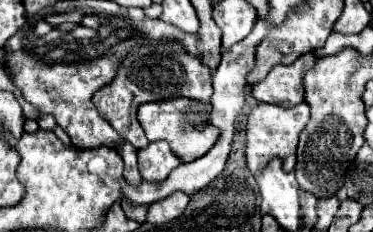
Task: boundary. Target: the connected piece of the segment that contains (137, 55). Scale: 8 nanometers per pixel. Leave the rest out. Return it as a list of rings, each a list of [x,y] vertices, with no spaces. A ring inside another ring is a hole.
[[[178,40],[162,42],[160,46],[136,46],[132,48],[124,60],[118,66],[116,78],[100,88],[92,102],[96,104],[100,116],[116,130],[120,132],[126,142],[130,142],[134,148],[144,148],[148,144],[146,134],[140,128],[140,122],[136,120],[136,110],[144,102],[154,100],[168,100],[168,98],[192,98],[200,102],[210,102],[212,96],[212,74],[210,70],[190,54]]]

